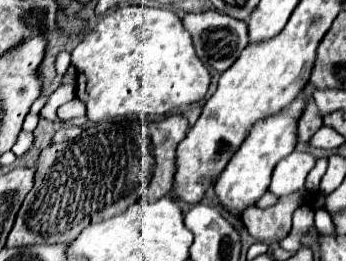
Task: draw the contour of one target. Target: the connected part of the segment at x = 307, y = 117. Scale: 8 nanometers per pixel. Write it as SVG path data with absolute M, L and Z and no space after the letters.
M310 101L298 121L298 141L306 145L320 127L322 127L322 115L320 115L316 103Z

